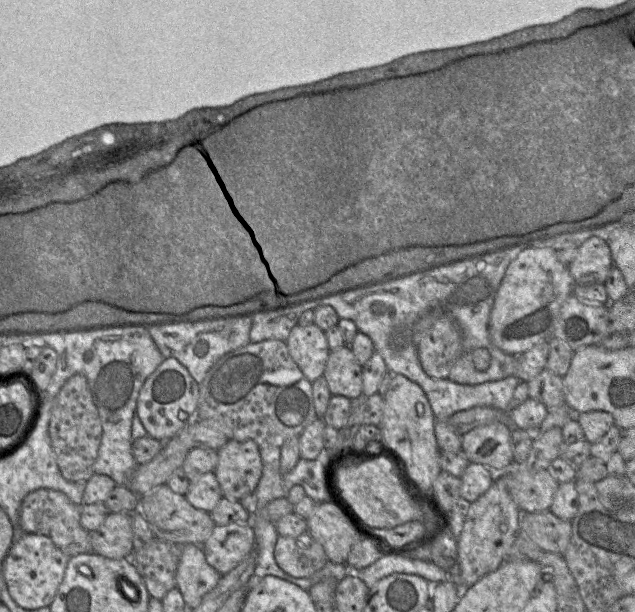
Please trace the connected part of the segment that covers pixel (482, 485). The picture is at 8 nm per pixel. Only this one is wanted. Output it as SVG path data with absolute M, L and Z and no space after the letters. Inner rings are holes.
M469 463L462 476L460 496L473 503L485 494L499 472L493 472L479 463Z

